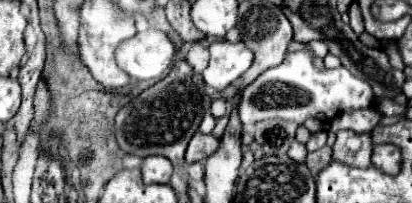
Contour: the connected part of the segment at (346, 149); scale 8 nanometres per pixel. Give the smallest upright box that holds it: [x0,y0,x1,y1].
[334,130,372,168]

